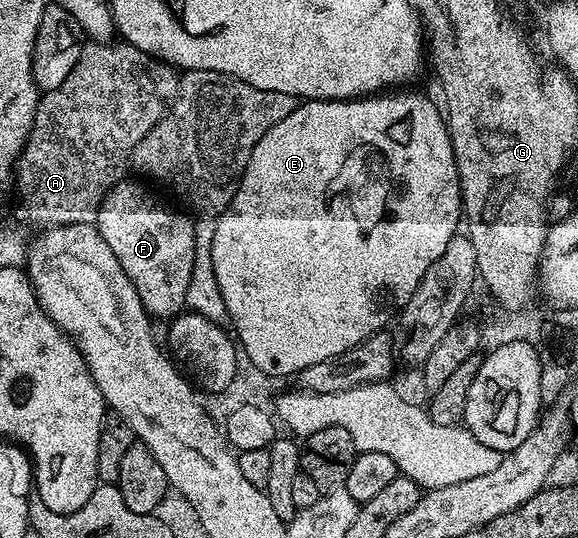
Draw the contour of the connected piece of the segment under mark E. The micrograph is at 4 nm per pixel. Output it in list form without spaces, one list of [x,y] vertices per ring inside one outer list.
[[[385,91],[380,95],[348,101],[305,101],[298,104],[287,119],[275,123],[275,127],[255,143],[255,151],[251,151],[251,159],[247,159],[245,174],[241,176],[228,209],[216,218],[211,263],[215,263],[215,280],[223,294],[223,303],[227,303],[229,325],[252,362],[267,376],[282,379],[292,373],[293,376],[299,375],[307,367],[315,367],[315,363],[343,355],[374,333],[382,332],[385,324],[392,317],[394,320],[411,295],[415,295],[423,275],[427,275],[427,267],[431,267],[431,263],[443,255],[447,243],[458,236],[457,224],[460,226],[463,221],[461,176],[455,163],[449,126],[438,102],[436,105],[421,93],[405,92],[409,91]]]

